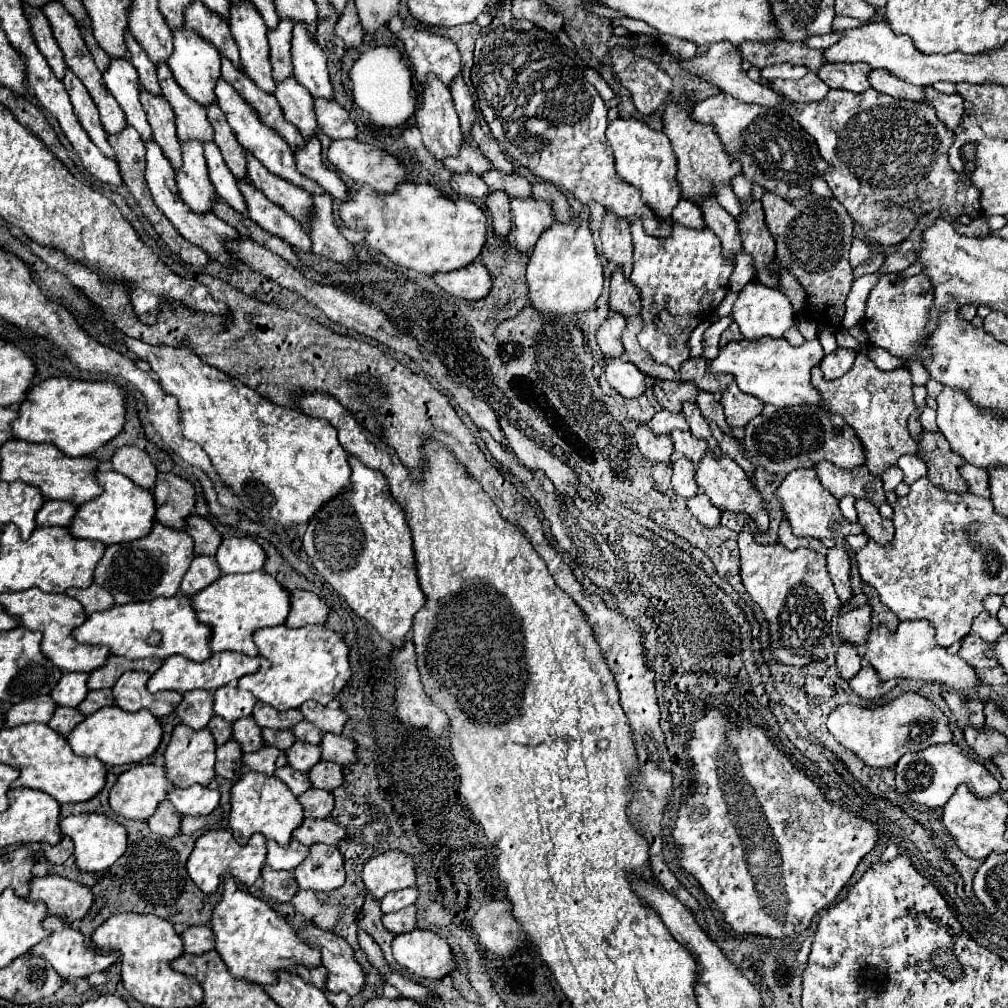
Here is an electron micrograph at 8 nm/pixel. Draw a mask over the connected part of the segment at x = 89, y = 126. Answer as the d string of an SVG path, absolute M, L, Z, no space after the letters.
M66 72L66 78L64 78L64 86L70 94L70 100L72 100L72 106L74 106L74 112L82 124L82 128L88 132L90 140L108 156L108 158L116 158L112 146L108 144L108 132L104 130L102 122L100 122L100 114L98 114L98 108L94 104L94 100L90 98L88 90L84 88L84 84L78 80L78 76L74 72Z

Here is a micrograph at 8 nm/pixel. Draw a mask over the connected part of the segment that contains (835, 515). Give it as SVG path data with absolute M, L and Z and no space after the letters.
M802 468L802 470L792 470L784 482L778 488L778 500L782 510L786 512L786 518L794 530L796 536L812 536L818 540L824 538L846 538L850 534L862 534L862 526L858 522L848 522L840 508L838 508L838 498L826 492L826 488L820 484L816 470L814 468Z

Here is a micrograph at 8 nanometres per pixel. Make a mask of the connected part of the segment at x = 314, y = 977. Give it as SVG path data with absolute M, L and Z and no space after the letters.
M324 966L310 970L310 980L312 980L312 984L314 984L316 988L320 988L322 992L326 992L326 978L328 978L328 970L326 970Z

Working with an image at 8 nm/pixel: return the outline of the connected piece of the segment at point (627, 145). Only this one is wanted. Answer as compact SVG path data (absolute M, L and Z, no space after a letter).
M616 118L606 128L606 138L614 150L616 172L620 178L642 190L642 200L654 208L658 216L670 216L680 200L680 184L676 180L676 156L670 138L664 132L652 130L636 118Z

